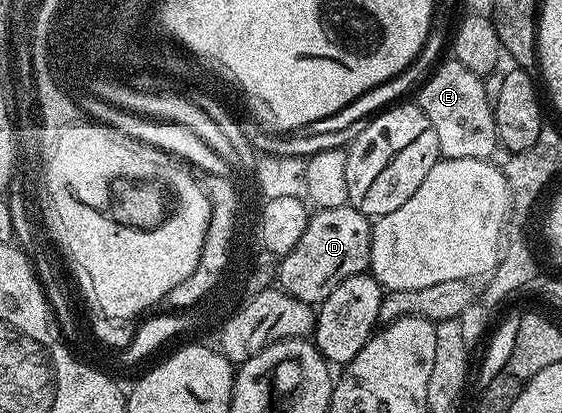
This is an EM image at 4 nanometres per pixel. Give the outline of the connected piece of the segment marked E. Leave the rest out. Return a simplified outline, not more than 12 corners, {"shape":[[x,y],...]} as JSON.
{"shape":[[442,62],[419,105],[444,158],[499,151],[482,76]]}

